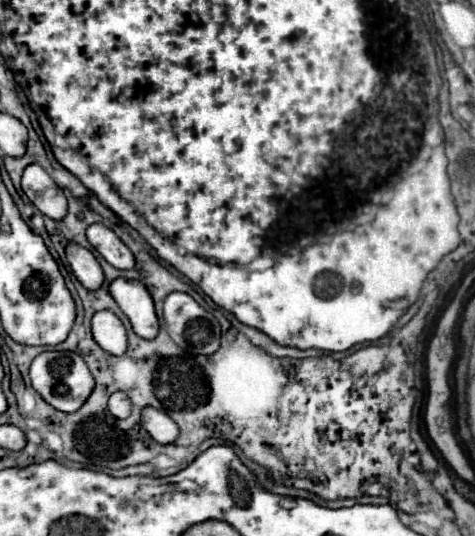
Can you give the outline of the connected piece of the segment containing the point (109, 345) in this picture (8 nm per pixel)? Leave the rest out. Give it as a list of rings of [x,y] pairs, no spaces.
[[[98,311],[92,317],[94,341],[110,355],[124,355],[128,337],[122,321],[112,311]]]

